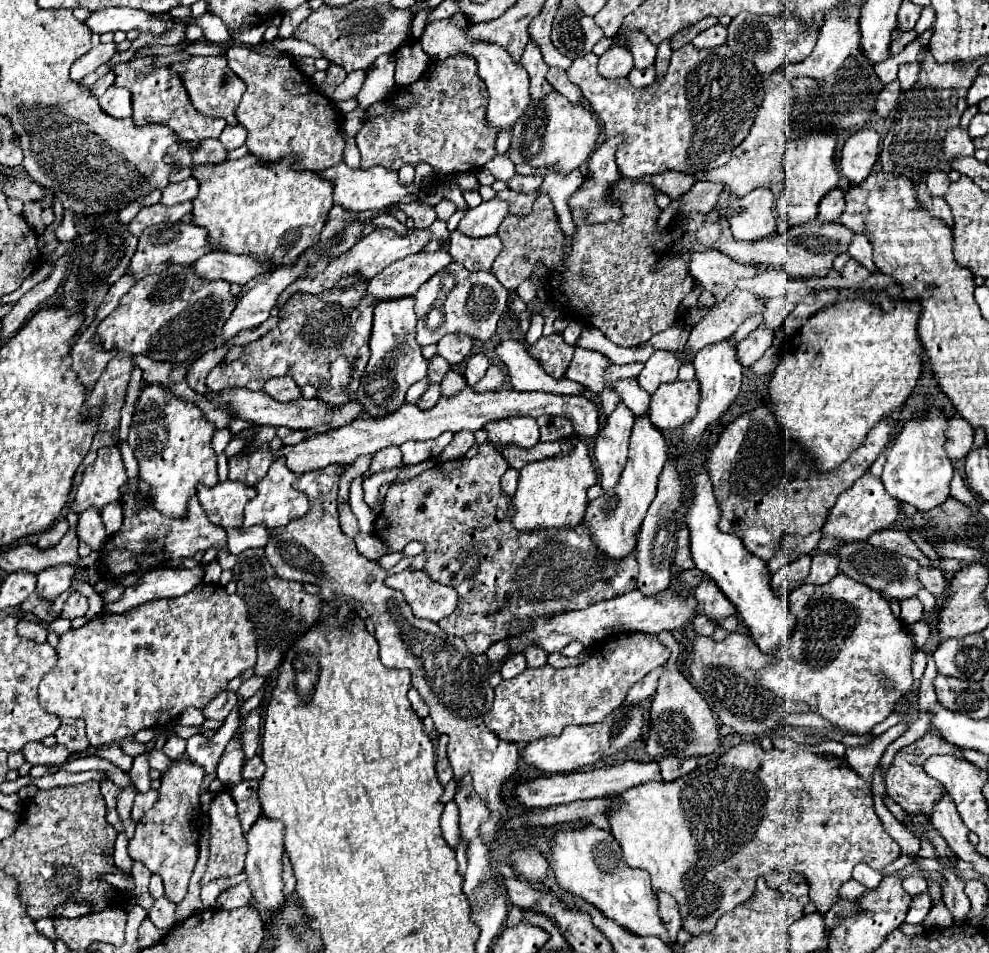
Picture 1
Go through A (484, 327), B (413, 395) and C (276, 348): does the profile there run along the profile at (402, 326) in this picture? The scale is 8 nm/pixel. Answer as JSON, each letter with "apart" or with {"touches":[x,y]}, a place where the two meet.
{"A":{"touches":[417,322]},"B":{"touches":[411,385]},"C":{"touches":[369,349]}}

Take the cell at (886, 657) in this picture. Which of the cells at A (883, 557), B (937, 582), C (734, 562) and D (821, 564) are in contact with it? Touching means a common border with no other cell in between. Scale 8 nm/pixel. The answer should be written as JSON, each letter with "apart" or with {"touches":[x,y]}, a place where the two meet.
{"A":{"touches":[866,585]},"B":"apart","C":{"touches":[795,625]},"D":{"touches":[822,583]}}

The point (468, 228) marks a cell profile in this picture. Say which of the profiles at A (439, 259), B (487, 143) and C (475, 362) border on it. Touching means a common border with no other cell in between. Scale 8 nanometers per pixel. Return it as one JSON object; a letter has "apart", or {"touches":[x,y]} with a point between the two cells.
{"A":"apart","B":"apart","C":"apart"}

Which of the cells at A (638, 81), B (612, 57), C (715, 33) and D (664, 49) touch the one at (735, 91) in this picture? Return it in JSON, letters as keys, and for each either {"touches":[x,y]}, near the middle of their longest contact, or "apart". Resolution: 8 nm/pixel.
{"A":{"touches":[638,87]},"B":{"touches":[603,75]},"C":{"touches":[707,47]},"D":{"touches":[668,66]}}

